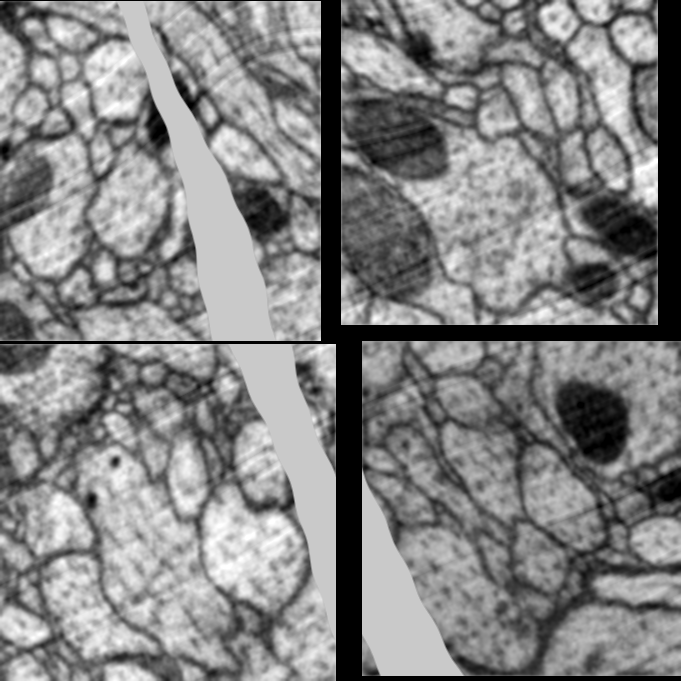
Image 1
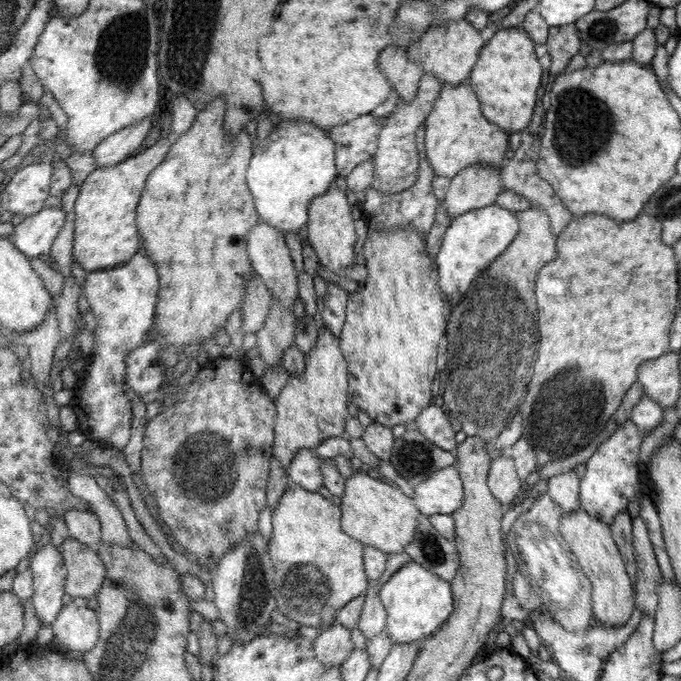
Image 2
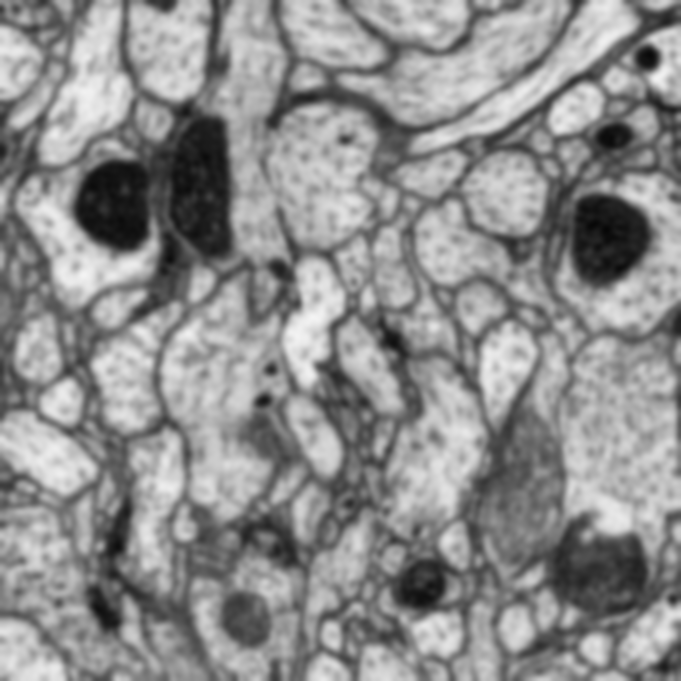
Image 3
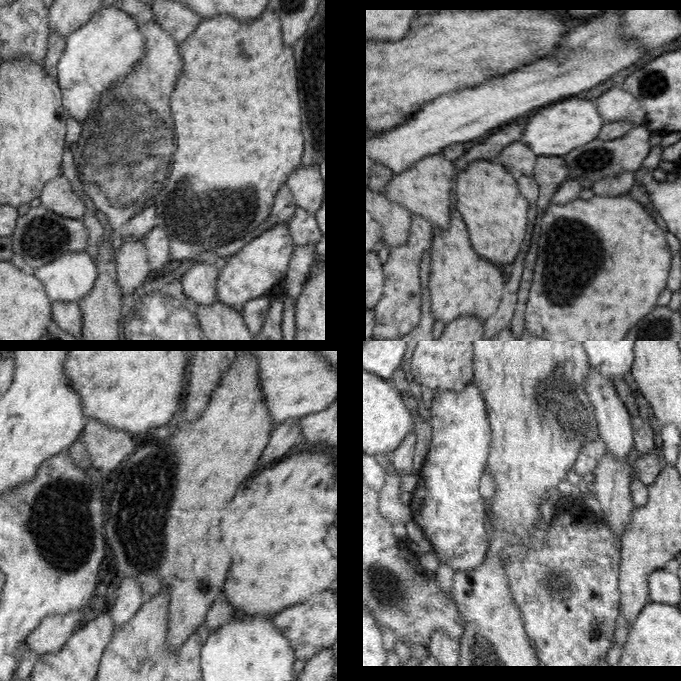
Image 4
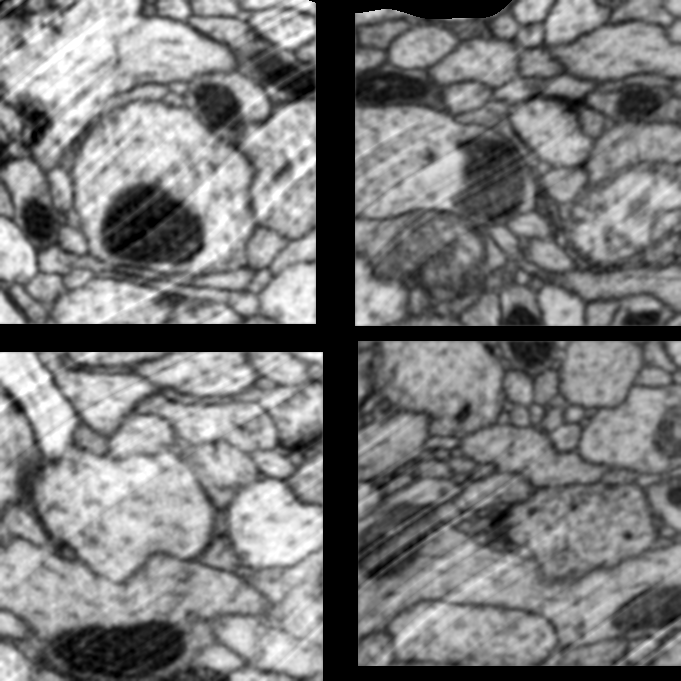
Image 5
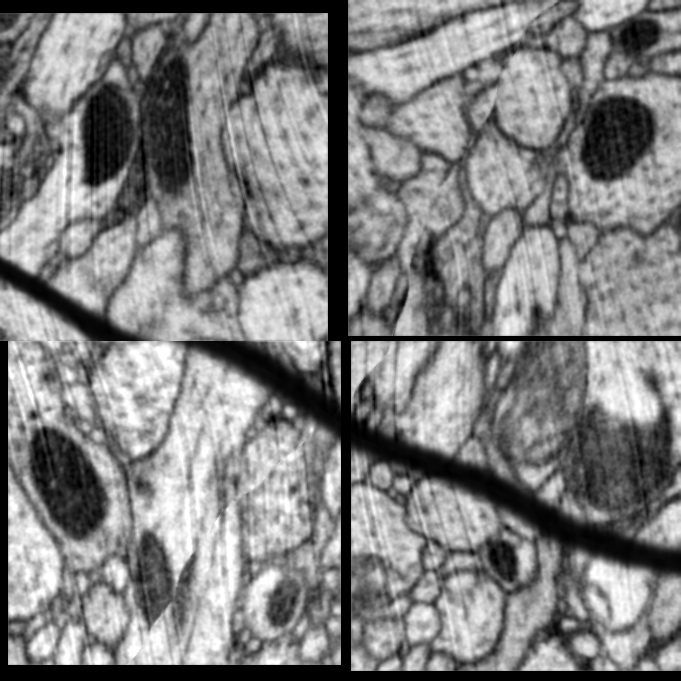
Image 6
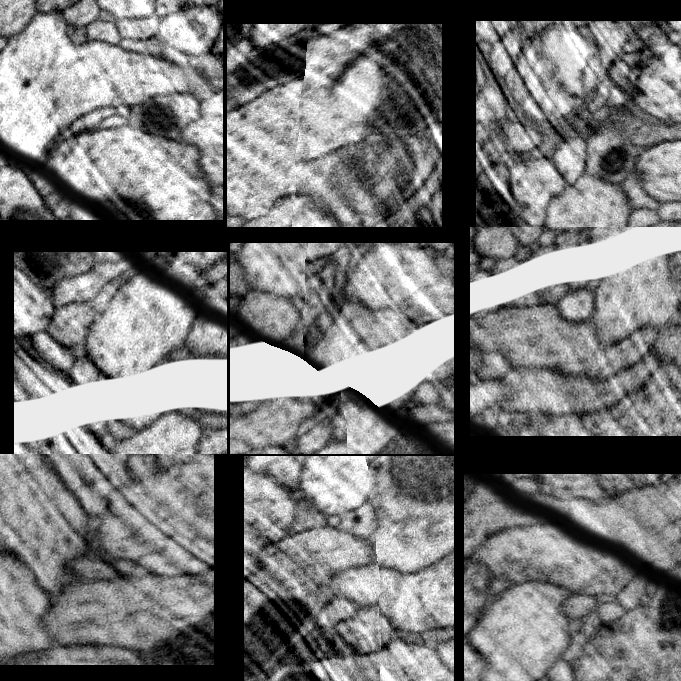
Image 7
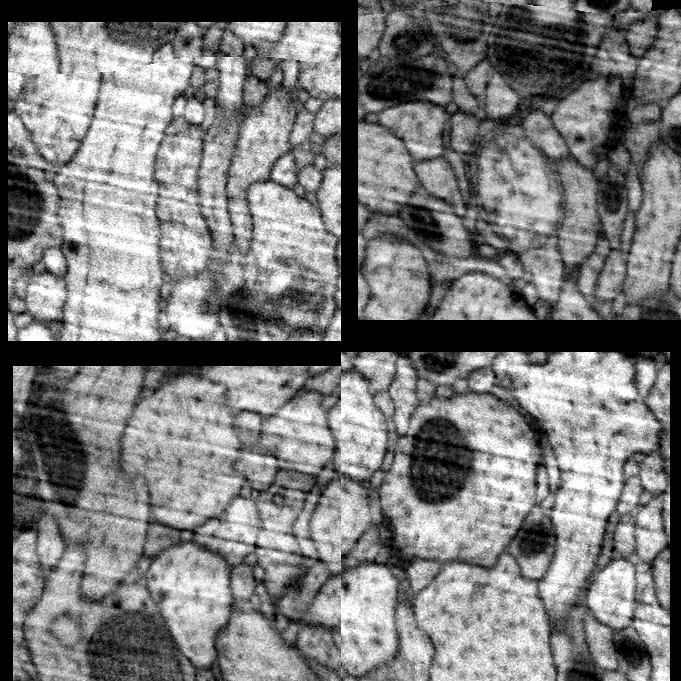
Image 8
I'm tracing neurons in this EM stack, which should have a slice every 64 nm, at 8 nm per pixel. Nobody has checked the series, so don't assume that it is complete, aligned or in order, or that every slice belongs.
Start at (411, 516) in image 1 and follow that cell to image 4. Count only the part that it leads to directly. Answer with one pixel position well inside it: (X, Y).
(312, 625)

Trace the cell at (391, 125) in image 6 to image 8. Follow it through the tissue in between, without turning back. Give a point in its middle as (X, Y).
(298, 435)

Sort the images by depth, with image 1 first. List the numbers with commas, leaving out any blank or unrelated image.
1, 2, 3, 4, 5, 6, 7, 8

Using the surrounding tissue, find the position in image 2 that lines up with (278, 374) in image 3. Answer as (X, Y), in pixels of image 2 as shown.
(246, 215)

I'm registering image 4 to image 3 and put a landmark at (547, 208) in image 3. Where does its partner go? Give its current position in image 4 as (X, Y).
(527, 228)

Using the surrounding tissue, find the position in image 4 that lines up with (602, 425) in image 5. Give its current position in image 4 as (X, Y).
(677, 630)

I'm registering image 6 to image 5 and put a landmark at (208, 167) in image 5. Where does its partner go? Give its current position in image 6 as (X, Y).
(655, 191)

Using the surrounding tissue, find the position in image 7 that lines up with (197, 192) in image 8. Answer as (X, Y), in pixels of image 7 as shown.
(621, 410)

